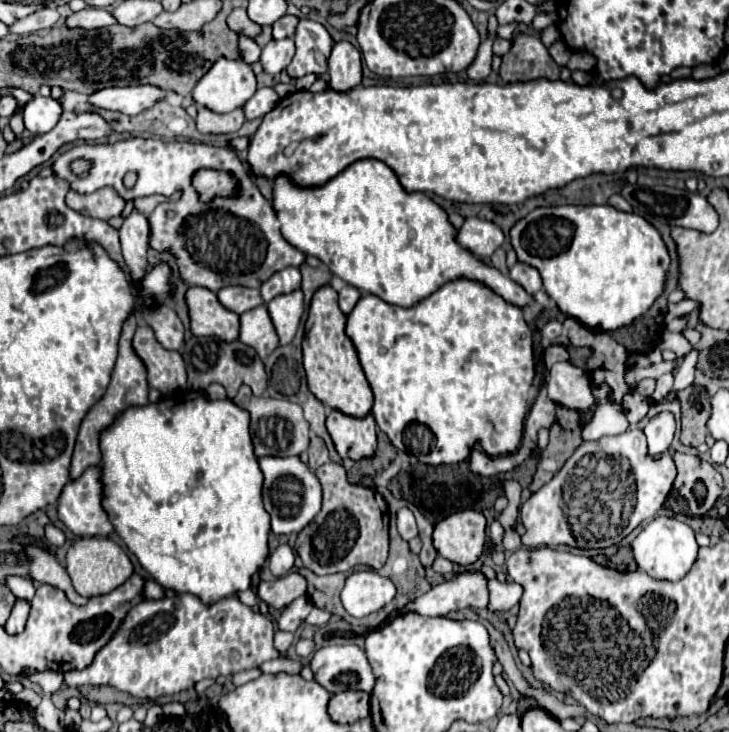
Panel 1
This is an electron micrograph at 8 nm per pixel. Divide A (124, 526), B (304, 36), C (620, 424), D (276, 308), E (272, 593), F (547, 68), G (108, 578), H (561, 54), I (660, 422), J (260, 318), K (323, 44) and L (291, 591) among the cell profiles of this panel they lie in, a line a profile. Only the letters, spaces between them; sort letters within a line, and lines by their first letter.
A
B K
C
D
E L
F
G
H
I
J

